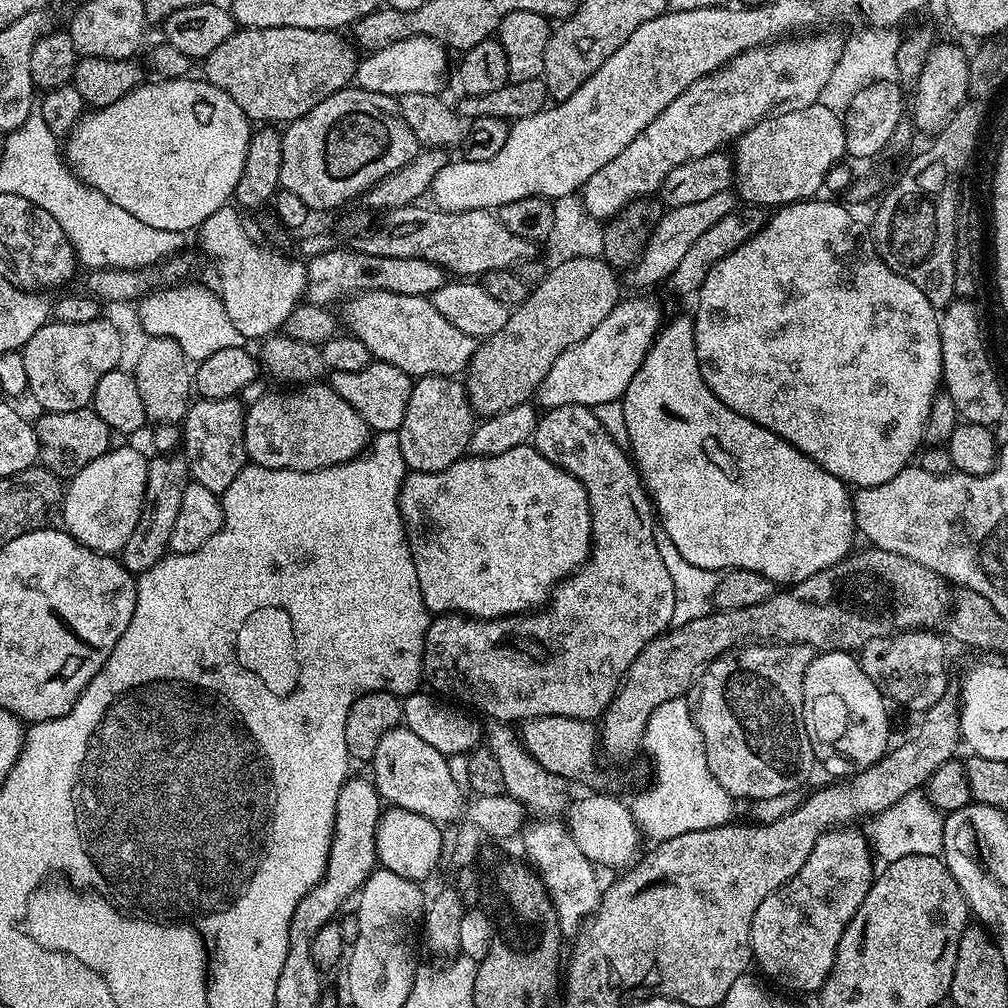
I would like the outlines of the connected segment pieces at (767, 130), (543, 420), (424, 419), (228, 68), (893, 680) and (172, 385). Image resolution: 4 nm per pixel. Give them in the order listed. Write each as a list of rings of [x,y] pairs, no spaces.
[[[819,102],[805,108],[780,110],[764,117],[750,130],[746,130],[734,141],[734,188],[739,199],[748,206],[787,206],[799,200],[810,200],[816,191],[824,188],[826,174],[833,166],[845,159],[846,134],[843,119],[834,110]]]
[[[567,404],[557,408],[549,408],[536,421],[536,429],[530,441],[532,447],[542,454],[554,466],[569,472],[582,486],[588,495],[590,502],[590,514],[592,515],[592,555],[588,561],[580,567],[577,572],[561,580],[556,585],[556,591],[552,593],[547,605],[539,610],[533,610],[527,614],[518,616],[503,616],[500,620],[474,620],[470,616],[459,614],[440,614],[429,623],[424,639],[424,675],[423,679],[436,692],[441,692],[444,696],[457,696],[464,705],[477,713],[485,712],[496,722],[523,722],[533,720],[535,716],[565,716],[566,718],[578,718],[589,722],[603,717],[604,711],[610,706],[612,699],[616,697],[616,692],[620,688],[620,683],[624,680],[624,675],[630,670],[634,658],[650,646],[662,633],[669,631],[673,627],[674,618],[674,582],[670,582],[670,573],[666,570],[666,565],[662,562],[662,554],[658,554],[656,545],[656,532],[654,531],[654,505],[648,495],[647,488],[637,472],[635,464],[632,463],[629,453],[606,434],[606,429],[602,427],[602,422],[598,422],[593,409],[581,404]]]
[[[421,376],[413,383],[406,418],[399,430],[400,449],[406,466],[413,472],[437,472],[464,459],[472,431],[478,423],[477,413],[468,401],[468,390],[451,376]]]
[[[240,28],[205,57],[202,74],[209,84],[230,95],[249,121],[289,124],[355,79],[358,54],[341,36],[319,28]]]
[[[912,629],[871,639],[859,649],[860,665],[887,701],[923,712],[934,706],[938,700],[947,697],[946,646],[936,634],[938,633],[932,630]]]
[[[153,336],[145,339],[144,349],[136,360],[134,375],[138,386],[138,395],[142,397],[142,406],[148,420],[153,425],[179,425],[189,410],[194,396],[194,368],[188,356],[182,354],[182,346],[170,338]]]

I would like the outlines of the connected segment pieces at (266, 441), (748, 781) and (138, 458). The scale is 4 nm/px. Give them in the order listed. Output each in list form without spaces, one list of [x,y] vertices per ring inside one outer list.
[[[307,383],[292,392],[274,390],[247,407],[243,441],[253,463],[268,469],[313,472],[354,460],[367,449],[372,436],[368,423],[331,385],[322,383]]]
[[[752,642],[723,652],[699,677],[694,692],[694,715],[706,746],[706,766],[710,766],[710,774],[718,778],[718,783],[732,797],[759,802],[778,794],[796,792],[807,782],[816,756],[804,725],[802,682],[813,655],[814,649],[805,644]]]
[[[135,446],[122,450],[108,450],[106,454],[102,454],[102,458],[94,458],[94,462],[86,466],[86,470],[82,470],[67,481],[62,503],[63,527],[79,544],[105,554],[119,554],[124,549],[126,538],[134,534],[134,526],[138,526],[138,518],[142,514],[148,461],[149,457],[143,456]]]

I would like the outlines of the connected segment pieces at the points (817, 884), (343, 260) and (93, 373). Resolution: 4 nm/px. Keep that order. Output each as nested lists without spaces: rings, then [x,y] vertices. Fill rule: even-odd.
[[[845,826],[830,828],[822,833],[818,842],[814,842],[814,850],[810,850],[810,858],[806,858],[806,866],[802,866],[802,870],[798,870],[790,882],[774,890],[774,894],[770,894],[754,913],[750,938],[753,961],[770,979],[786,988],[812,994],[820,990],[832,972],[838,942],[841,941],[850,918],[854,918],[858,906],[862,906],[870,890],[874,879],[874,852],[869,837],[867,840],[858,829],[856,826]]]
[[[334,246],[328,252],[311,257],[306,265],[308,273],[303,299],[309,304],[321,306],[332,306],[335,300],[340,302],[349,296],[356,295],[357,292],[373,292],[374,290],[384,290],[390,294],[431,297],[432,292],[441,288],[446,282],[445,268],[434,262],[426,262],[426,258],[378,258],[378,254],[362,254],[352,246],[348,248]]]
[[[107,318],[94,322],[43,324],[23,346],[26,366],[27,395],[33,396],[44,412],[69,412],[91,405],[94,386],[105,374],[121,367],[124,340]]]

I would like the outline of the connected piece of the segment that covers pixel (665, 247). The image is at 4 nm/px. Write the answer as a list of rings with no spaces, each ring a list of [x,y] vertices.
[[[729,190],[722,194],[714,194],[714,198],[706,198],[702,202],[694,202],[691,206],[678,206],[677,208],[668,208],[664,217],[654,226],[650,238],[644,247],[644,254],[640,257],[637,264],[633,264],[630,269],[632,275],[632,284],[636,290],[648,290],[655,284],[663,285],[668,276],[686,258],[690,246],[710,230],[716,222],[726,218],[731,212],[735,212],[738,207],[738,196],[735,191]]]

